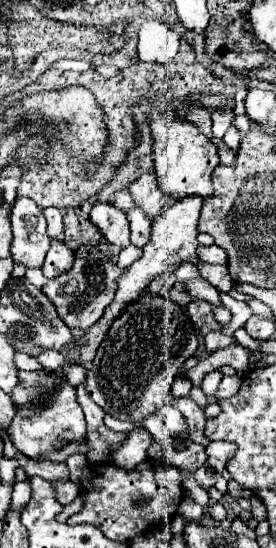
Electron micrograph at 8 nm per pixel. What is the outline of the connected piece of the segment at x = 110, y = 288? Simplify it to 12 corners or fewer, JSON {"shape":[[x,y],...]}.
{"shape":[[80,246],[72,268],[42,292],[70,330],[88,328],[88,304],[110,304],[124,268]]}

